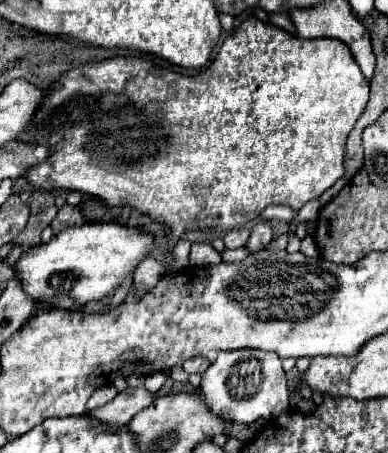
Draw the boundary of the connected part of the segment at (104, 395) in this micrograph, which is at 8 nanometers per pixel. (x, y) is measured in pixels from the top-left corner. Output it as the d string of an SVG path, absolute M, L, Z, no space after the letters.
M103 384L103 386L99 386L93 394L91 394L91 398L87 400L87 412L91 412L93 408L101 408L103 404L107 404L109 400L113 400L117 396L117 388L113 386L113 384Z

